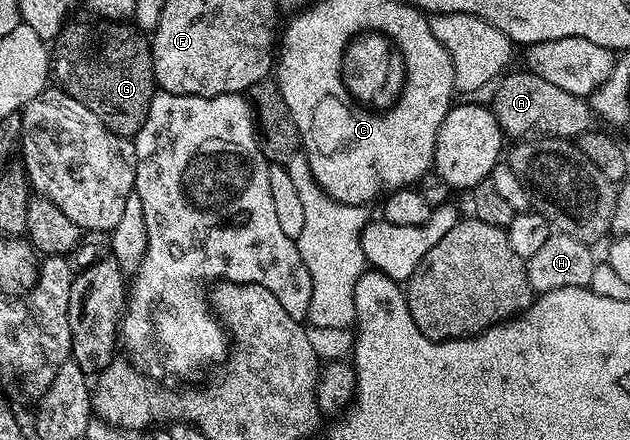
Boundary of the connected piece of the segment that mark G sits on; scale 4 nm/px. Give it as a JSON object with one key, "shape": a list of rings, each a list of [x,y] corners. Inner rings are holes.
{"shape":[[[91,18],[88,24],[68,23],[53,41],[53,80],[81,106],[93,110],[110,132],[134,138],[147,121],[157,85],[151,41],[123,22]]]}

